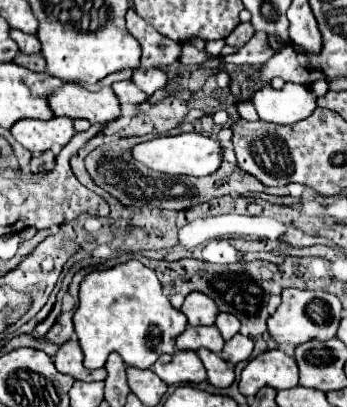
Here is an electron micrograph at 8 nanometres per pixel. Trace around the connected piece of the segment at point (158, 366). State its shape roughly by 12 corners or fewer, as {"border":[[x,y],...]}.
{"border":[[178,351],[152,371],[166,385],[198,385],[206,369],[196,353]]}

